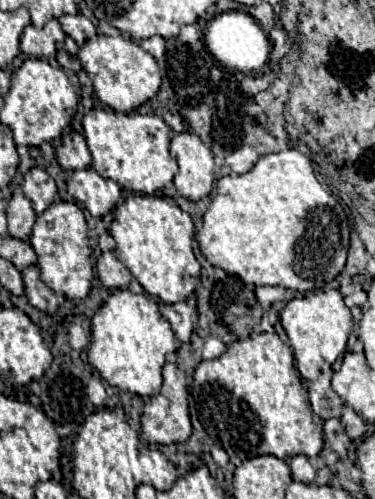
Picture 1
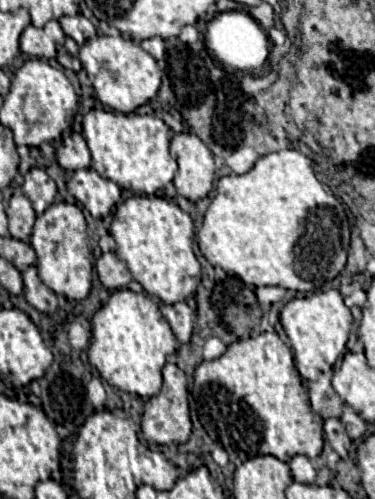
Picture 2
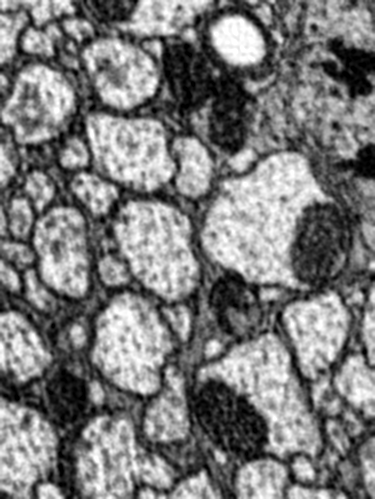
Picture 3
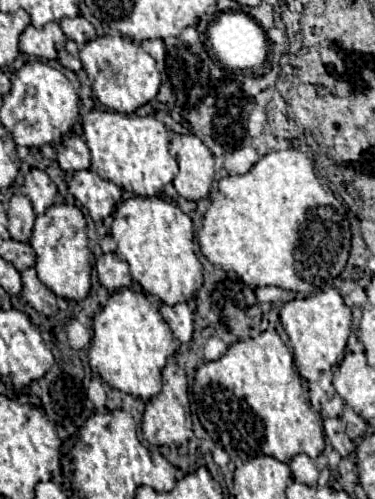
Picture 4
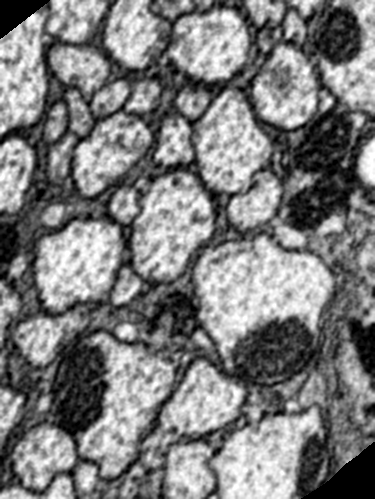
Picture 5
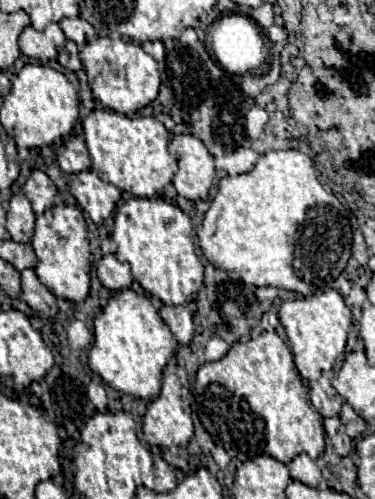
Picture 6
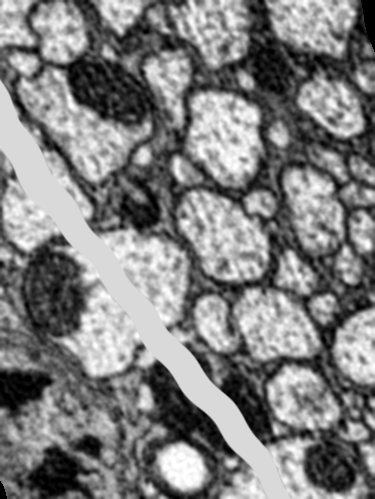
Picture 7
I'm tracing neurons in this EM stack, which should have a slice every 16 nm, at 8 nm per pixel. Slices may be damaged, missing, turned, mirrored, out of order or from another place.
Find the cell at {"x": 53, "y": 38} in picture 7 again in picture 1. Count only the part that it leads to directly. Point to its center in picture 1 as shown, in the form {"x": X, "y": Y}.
{"x": 260, "y": 483}

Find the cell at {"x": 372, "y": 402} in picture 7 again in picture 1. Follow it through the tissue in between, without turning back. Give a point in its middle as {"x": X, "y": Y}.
{"x": 36, "y": 42}

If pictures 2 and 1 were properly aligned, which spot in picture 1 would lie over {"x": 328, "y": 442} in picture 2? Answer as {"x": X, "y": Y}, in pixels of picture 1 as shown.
{"x": 328, "y": 442}

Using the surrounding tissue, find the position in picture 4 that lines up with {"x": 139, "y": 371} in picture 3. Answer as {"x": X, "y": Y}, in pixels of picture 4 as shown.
{"x": 139, "y": 371}

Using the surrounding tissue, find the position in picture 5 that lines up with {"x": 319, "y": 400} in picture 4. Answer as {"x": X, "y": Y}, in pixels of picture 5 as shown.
{"x": 149, "y": 446}

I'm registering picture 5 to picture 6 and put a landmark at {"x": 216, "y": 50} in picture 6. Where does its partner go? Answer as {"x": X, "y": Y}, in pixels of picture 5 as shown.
{"x": 363, "y": 150}

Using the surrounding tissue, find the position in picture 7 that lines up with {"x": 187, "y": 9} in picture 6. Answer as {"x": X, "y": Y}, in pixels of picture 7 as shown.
{"x": 241, "y": 488}

